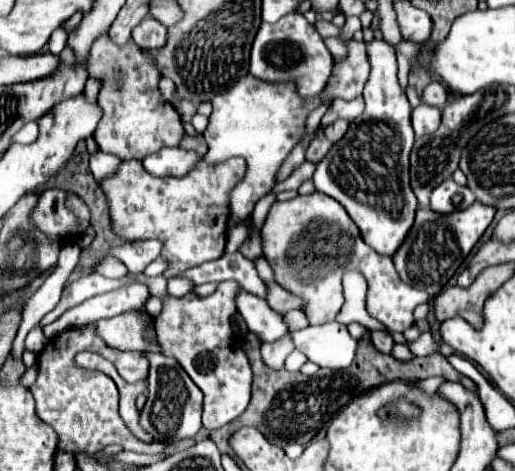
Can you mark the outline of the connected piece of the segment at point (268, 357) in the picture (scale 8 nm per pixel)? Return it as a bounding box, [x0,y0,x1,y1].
[262,337,294,369]

